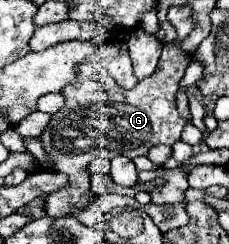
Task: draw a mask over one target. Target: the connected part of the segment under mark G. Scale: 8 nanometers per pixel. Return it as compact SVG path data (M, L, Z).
M164 45L154 75L140 81L130 91L124 91L120 85L116 85L112 81L112 77L108 75L106 67L102 67L102 63L84 61L78 65L78 73L76 73L78 79L60 91L66 99L64 107L52 115L48 127L40 135L42 147L44 147L44 151L48 155L48 163L50 163L48 169L52 173L66 173L68 175L68 183L64 187L60 187L58 191L44 197L44 209L46 209L48 217L54 217L54 219L56 217L68 217L68 215L72 215L74 209L84 209L92 203L94 193L90 191L90 177L88 177L86 167L96 157L112 159L112 157L124 155L124 157L134 159L138 155L148 155L148 149L154 145L174 145L180 139L180 133L186 125L186 119L176 109L176 91L178 91L180 79L184 77L184 69L188 63L190 63L190 55L184 53L178 45Z

